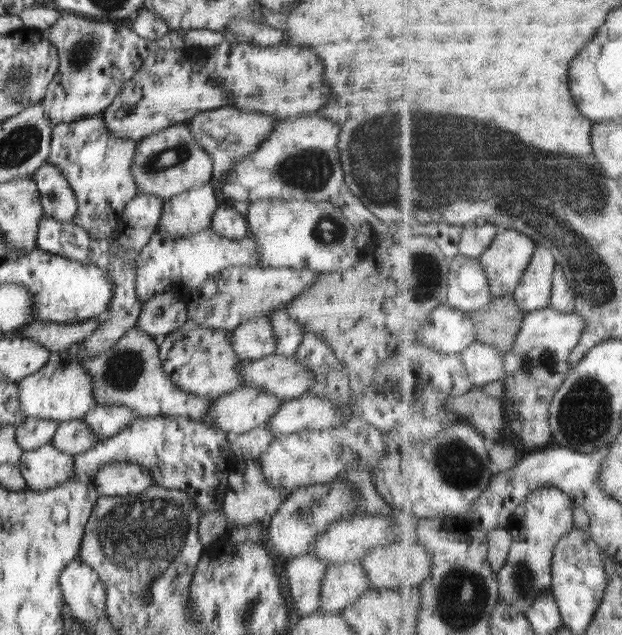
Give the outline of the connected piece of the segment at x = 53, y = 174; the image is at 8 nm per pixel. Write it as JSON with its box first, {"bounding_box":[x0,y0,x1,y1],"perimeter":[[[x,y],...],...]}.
{"bounding_box":[33,163,78,222],"perimeter":[[[43,163],[33,174],[35,186],[41,193],[44,214],[61,222],[72,222],[78,212],[78,200],[61,169],[54,164]]]}

